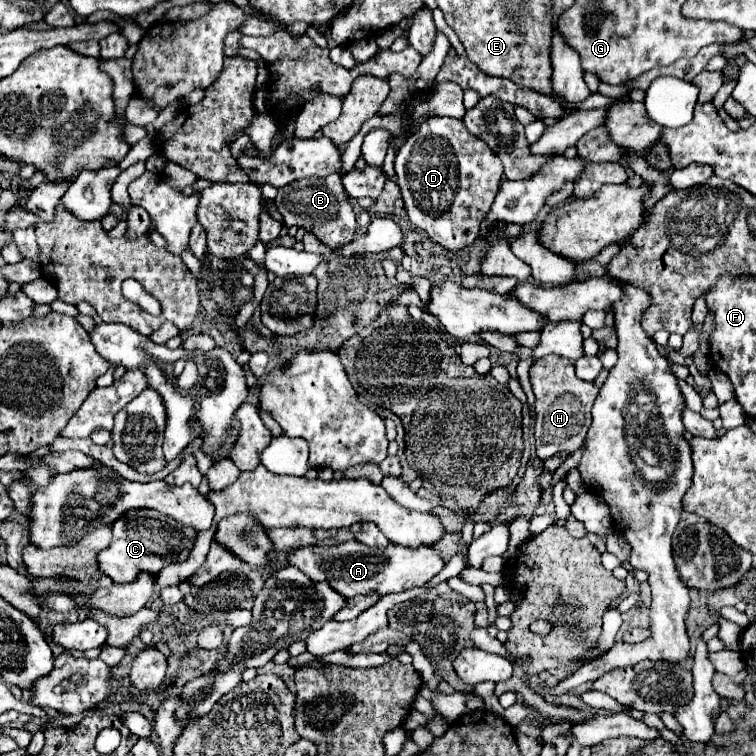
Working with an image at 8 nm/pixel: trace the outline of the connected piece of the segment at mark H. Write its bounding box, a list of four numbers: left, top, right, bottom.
[530,354,600,460]

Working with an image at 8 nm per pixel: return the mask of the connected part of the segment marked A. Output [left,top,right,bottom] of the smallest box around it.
[286,540,444,598]

